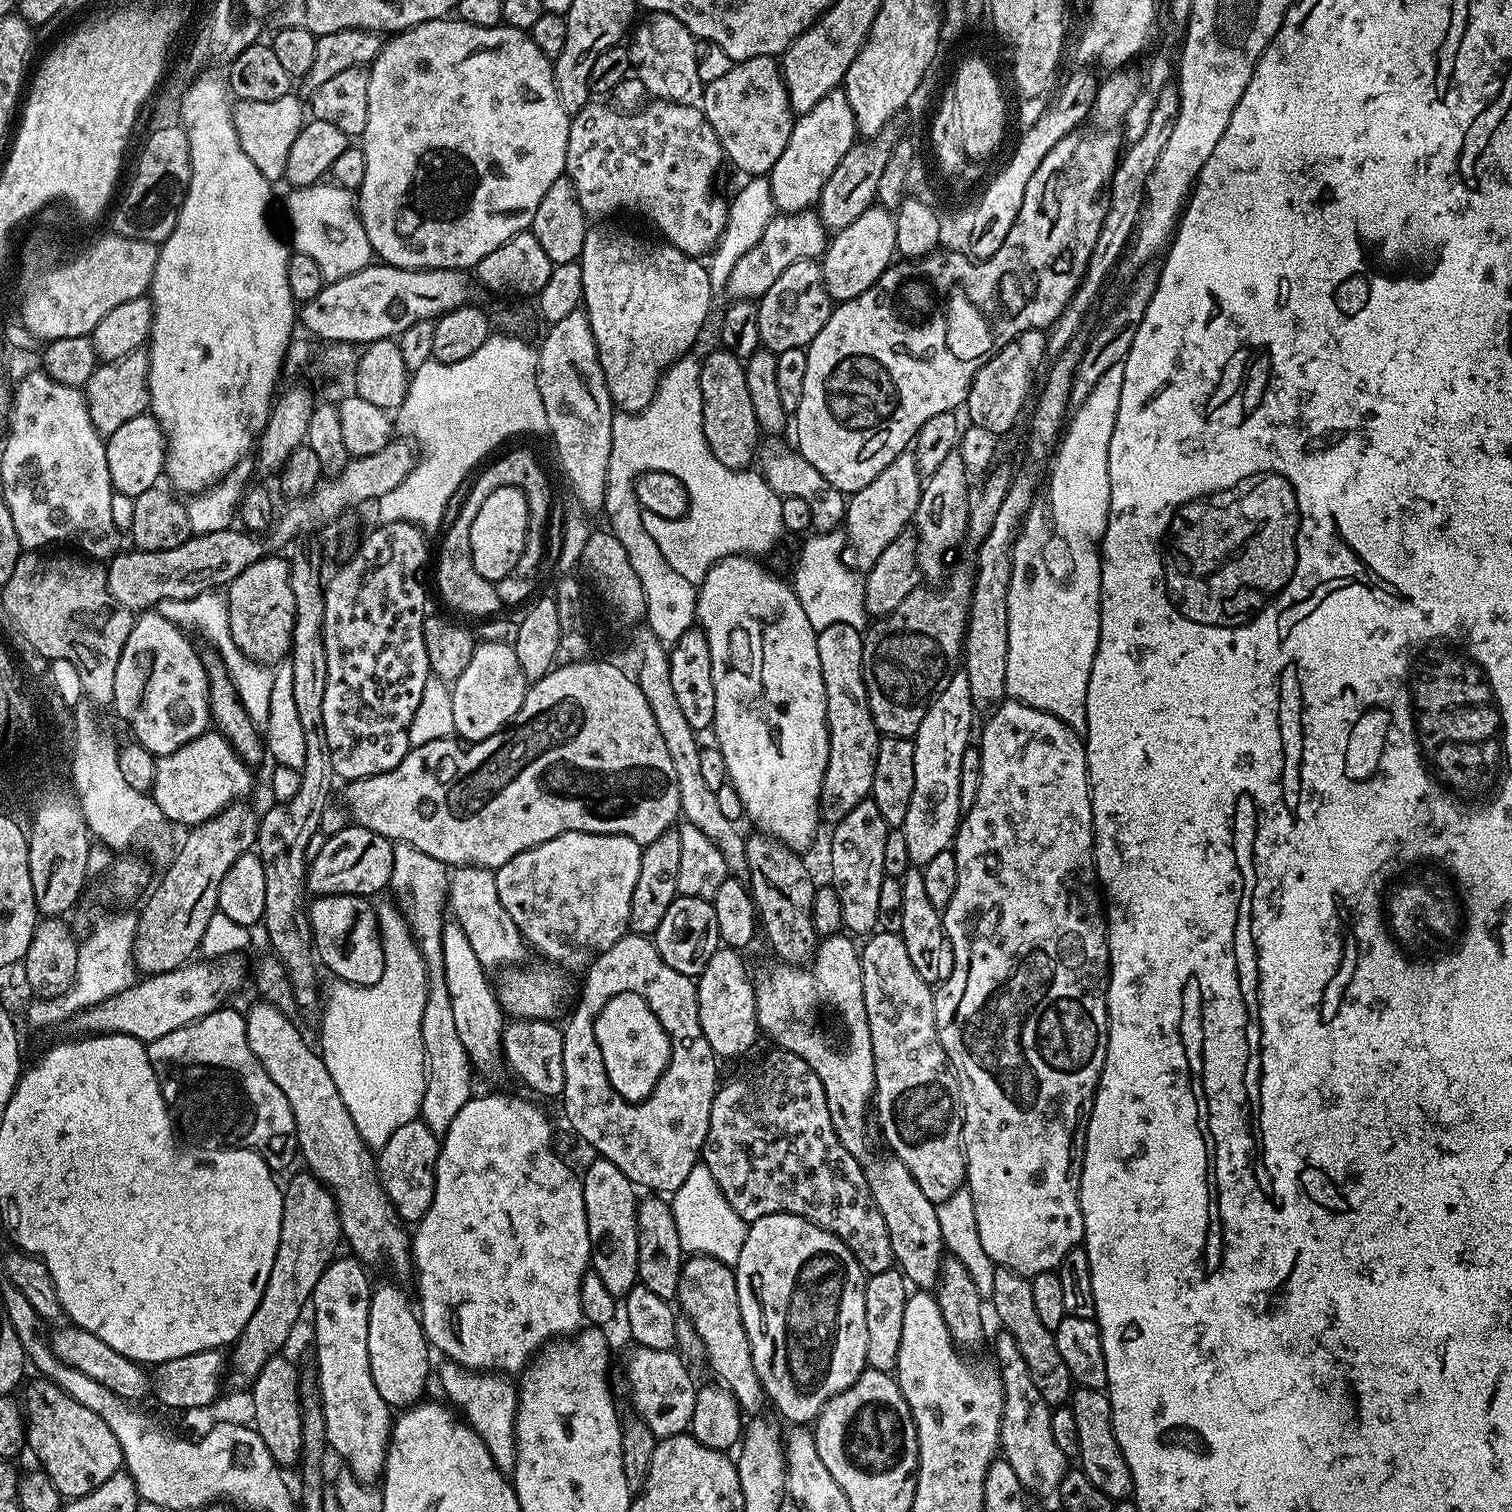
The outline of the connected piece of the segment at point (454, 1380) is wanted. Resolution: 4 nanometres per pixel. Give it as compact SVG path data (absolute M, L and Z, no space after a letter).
M444 1362L440 1368L440 1384L447 1399L458 1409L459 1415L486 1442L486 1450L494 1458L494 1466L505 1474L516 1468L516 1401L518 1388L515 1383L507 1384L500 1374L485 1374L460 1367L459 1364Z

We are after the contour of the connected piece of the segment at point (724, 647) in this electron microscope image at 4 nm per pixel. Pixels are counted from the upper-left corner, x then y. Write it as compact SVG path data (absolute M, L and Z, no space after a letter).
M745 554L743 556L727 556L719 560L714 567L706 574L706 578L699 584L696 593L696 620L699 627L703 628L708 645L710 646L710 662L712 663L712 677L714 678L714 722L710 729L711 735L716 735L714 740L715 747L722 750L722 758L726 758L726 770L728 771L728 778L731 787L736 787L736 796L740 799L740 804L744 807L744 812L758 824L761 831L767 832L769 835L775 836L776 839L783 842L788 848L793 850L805 850L812 844L812 839L816 836L816 827L822 824L822 817L820 814L820 791L822 790L822 778L825 774L826 762L828 761L828 715L826 714L826 682L822 682L822 662L818 662L818 642L816 641L817 632L814 626L810 626L810 621L806 618L806 610L802 610L802 602L798 602L798 594L795 587L791 583L788 584L784 580L779 580L772 572L767 572L762 565L759 564L759 559L753 558L751 555Z

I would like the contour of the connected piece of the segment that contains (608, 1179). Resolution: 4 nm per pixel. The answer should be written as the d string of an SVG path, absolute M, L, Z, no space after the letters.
M603 1158L593 1159L593 1164L582 1172L582 1198L586 1202L586 1226L592 1243L591 1271L602 1278L606 1290L618 1298L627 1296L638 1282L638 1222L636 1206L637 1189L614 1166Z

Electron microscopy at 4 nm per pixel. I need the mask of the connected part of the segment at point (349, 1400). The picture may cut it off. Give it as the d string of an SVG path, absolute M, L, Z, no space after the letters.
M341 1255L324 1267L322 1278L318 1278L312 1291L310 1313L312 1312L312 1328L316 1331L315 1367L318 1369L320 1400L324 1403L326 1418L326 1438L331 1451L336 1451L345 1460L347 1469L362 1483L375 1485L384 1474L388 1441L392 1438L394 1412L382 1398L382 1394L378 1394L378 1386L374 1386L374 1378L370 1374L368 1323L374 1284L373 1281L368 1281L368 1272L364 1269L367 1267L355 1255L347 1255Z

